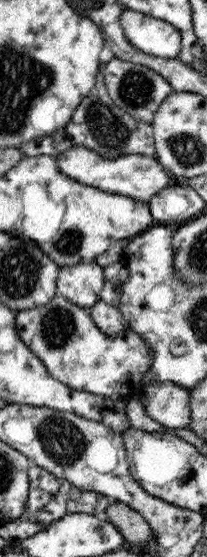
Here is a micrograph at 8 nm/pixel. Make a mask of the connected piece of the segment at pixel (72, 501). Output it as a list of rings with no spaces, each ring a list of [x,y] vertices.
[[[62,480],[60,483],[56,496],[37,514],[38,522],[49,525],[68,513],[102,516],[112,503],[110,498],[98,492],[77,489],[66,480]]]

